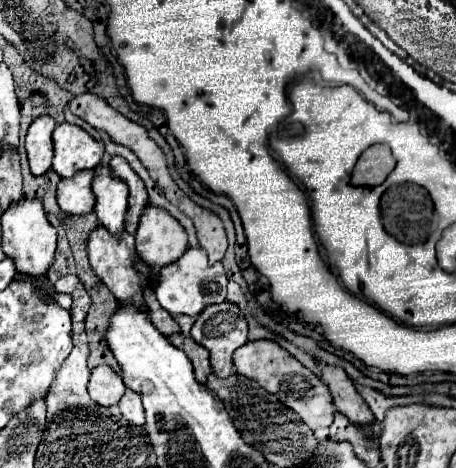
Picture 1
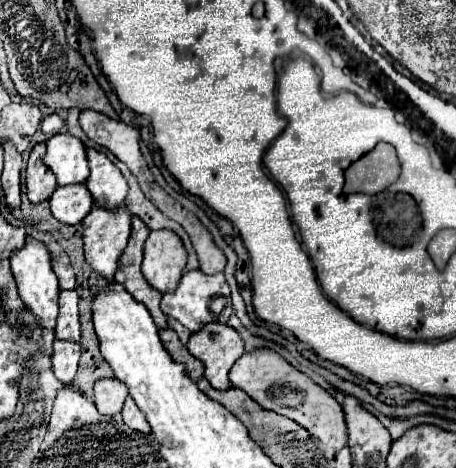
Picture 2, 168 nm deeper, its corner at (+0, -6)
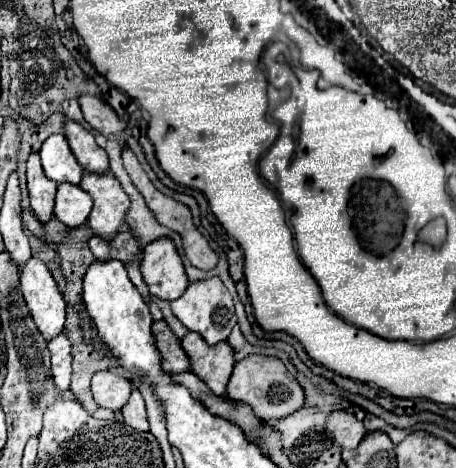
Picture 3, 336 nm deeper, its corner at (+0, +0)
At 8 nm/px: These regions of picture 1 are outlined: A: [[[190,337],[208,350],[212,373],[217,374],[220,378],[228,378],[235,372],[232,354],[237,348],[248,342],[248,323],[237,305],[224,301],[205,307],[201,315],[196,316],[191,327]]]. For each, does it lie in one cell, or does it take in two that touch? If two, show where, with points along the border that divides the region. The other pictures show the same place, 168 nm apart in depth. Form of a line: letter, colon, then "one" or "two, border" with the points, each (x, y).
A: one

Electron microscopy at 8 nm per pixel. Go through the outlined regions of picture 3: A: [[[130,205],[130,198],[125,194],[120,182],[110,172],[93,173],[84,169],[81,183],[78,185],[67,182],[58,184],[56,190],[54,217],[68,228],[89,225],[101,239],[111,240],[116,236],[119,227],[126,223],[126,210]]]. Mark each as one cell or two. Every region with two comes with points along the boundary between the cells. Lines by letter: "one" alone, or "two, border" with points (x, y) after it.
A: two, border (78, 184), (90, 196), (93, 202), (88, 213), (87, 223)

